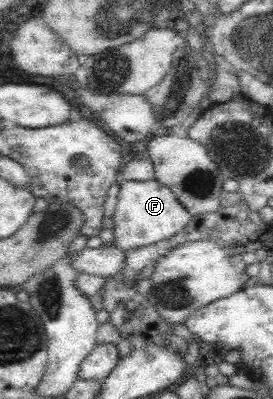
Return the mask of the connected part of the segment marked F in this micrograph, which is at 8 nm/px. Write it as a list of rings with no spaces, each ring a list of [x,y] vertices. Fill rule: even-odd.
[[[154,178],[145,181],[124,181],[121,183],[119,193],[112,215],[115,243],[111,245],[125,253],[144,245],[170,239],[192,219],[189,212],[175,198],[175,194]]]

